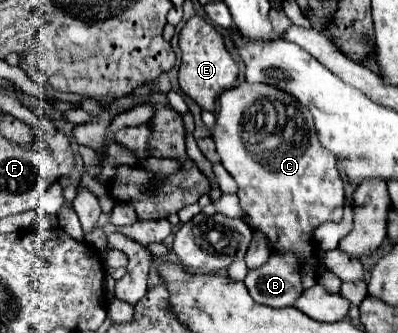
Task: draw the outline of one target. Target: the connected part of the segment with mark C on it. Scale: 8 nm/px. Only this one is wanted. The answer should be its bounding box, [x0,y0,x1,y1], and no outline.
[212,84,344,288]

